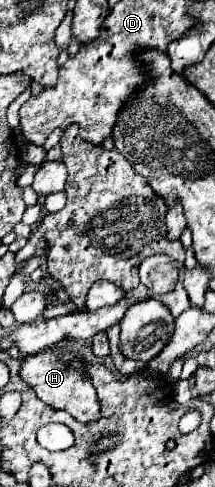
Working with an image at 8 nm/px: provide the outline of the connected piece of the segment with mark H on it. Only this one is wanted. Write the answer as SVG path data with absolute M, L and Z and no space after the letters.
M46 350L26 356L20 368L20 378L36 392L36 396L54 410L66 410L78 422L94 422L100 418L100 400L88 376L84 374L86 362L80 350Z

